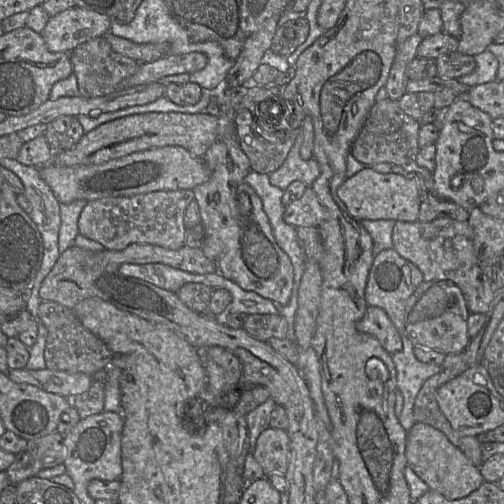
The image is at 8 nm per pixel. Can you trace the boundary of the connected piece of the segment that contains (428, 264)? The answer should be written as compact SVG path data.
M437 218L431 222L396 221L392 242L393 249L422 272L424 281L450 280L459 287L470 314L489 312L495 295L477 264L473 229L467 221L450 218Z

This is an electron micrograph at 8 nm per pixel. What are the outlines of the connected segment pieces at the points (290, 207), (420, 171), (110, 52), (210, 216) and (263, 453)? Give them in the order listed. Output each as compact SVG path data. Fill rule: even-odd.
M307 187L302 197L285 206L284 220L298 227L318 227L325 218L325 211L311 187Z
M390 98L380 99L371 108L361 131L350 149L350 154L366 166L380 163L400 166L405 171L420 176L424 180L427 189L432 194L436 194L432 173L420 167L416 162L417 154L420 150L418 144L420 127L419 122L405 114L395 101Z
M105 36L78 45L69 52L69 58L77 78L79 96L84 98L102 97L120 90L121 83L140 68L137 61L114 51Z
M234 112L218 116L218 137L203 157L209 178L192 190L204 227L201 250L228 280L272 300L277 306L286 305L294 284L293 265L274 237L260 197L245 181L252 170L248 157L239 146L234 116Z
M268 428L258 437L251 453L265 475L284 476L289 459L289 437L286 430Z

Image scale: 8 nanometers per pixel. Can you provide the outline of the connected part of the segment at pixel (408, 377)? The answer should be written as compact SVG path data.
M401 333L403 347L391 354L397 372L397 387L403 396L403 409L398 417L399 423L409 432L415 424L414 403L427 379L440 371L441 365L423 363L414 354L414 345Z

